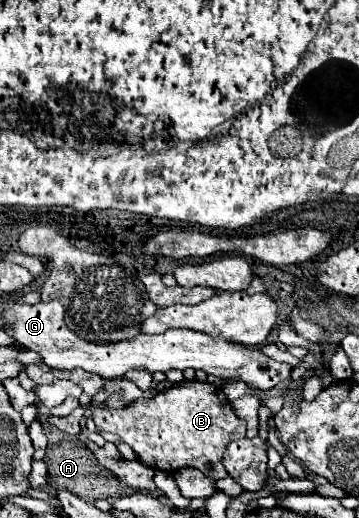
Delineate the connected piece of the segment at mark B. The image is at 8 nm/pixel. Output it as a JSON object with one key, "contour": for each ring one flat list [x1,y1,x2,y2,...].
{"contour":[[187,381,187,383,173,385,171,389,165,389,163,393,157,393,151,399,139,399,119,411,93,411,93,421,99,427,99,431,115,433,121,441,125,441,137,453,137,459,141,463,151,465,153,469,173,475,179,469,195,467,215,481,227,475,221,463,227,445,231,441,239,441,245,437,245,421,233,413,233,407,225,397,223,389,211,383,201,383,201,381]]}

